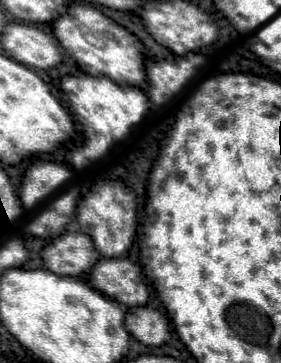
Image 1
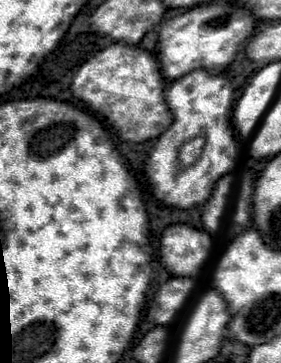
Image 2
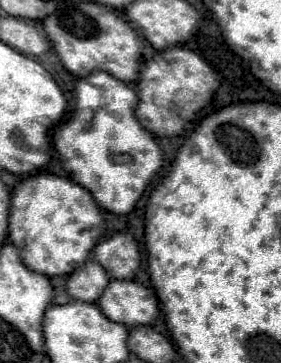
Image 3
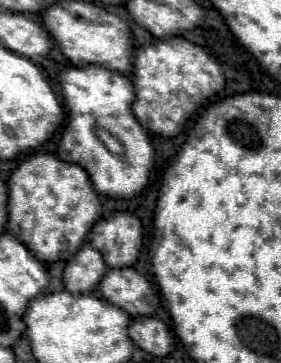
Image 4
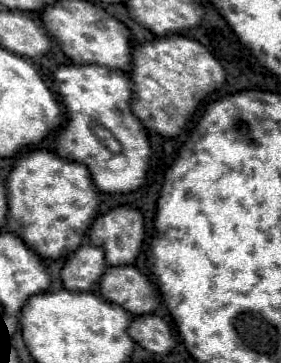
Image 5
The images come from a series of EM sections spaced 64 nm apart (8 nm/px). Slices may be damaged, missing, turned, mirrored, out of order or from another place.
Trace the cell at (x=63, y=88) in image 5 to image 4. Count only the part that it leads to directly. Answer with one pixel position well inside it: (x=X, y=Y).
(x=96, y=97)

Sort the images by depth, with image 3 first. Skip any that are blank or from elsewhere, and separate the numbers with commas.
3, 2, 4, 5, 1

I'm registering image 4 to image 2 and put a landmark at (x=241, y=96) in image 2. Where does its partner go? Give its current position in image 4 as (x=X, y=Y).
(x=54, y=92)

